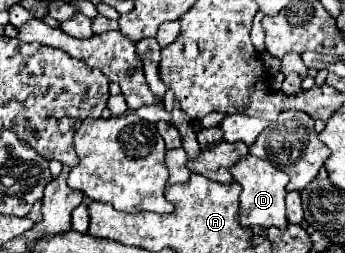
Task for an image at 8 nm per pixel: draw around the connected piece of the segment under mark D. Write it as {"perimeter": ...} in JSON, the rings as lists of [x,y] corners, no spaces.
{"perimeter":[[[245,156],[241,158],[233,168],[231,168],[231,174],[235,178],[235,182],[239,182],[243,186],[243,192],[241,192],[241,210],[239,210],[239,224],[243,228],[253,228],[253,226],[259,226],[259,228],[279,228],[279,230],[285,230],[285,226],[289,226],[287,222],[287,214],[285,214],[285,186],[289,182],[287,174],[279,168],[275,168],[271,162],[265,162],[265,160],[259,160],[255,156]]]}

